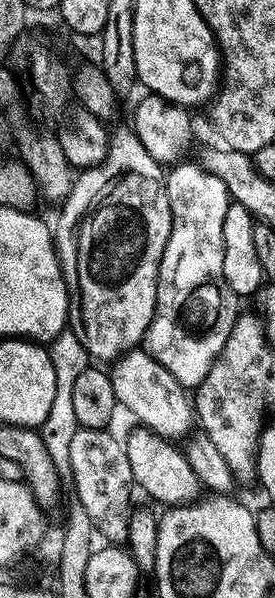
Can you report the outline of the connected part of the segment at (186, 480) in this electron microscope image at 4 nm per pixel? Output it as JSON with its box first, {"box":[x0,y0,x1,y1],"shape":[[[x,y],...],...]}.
{"box":[123,426,201,506],"shape":[[[142,426],[128,434],[123,444],[125,454],[129,458],[131,479],[147,496],[152,496],[162,506],[178,506],[193,504],[200,499],[201,485],[197,474],[187,461],[187,453],[182,447],[176,446],[164,436]]]}

